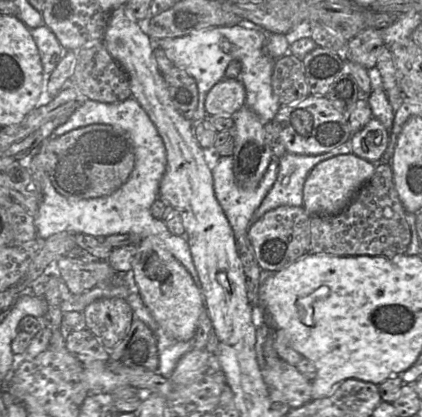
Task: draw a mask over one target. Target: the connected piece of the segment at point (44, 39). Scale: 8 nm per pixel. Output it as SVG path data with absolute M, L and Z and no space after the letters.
M45 24L31 29L31 35L38 48L43 66L42 90L44 92L50 75L63 58L64 48L55 34Z

